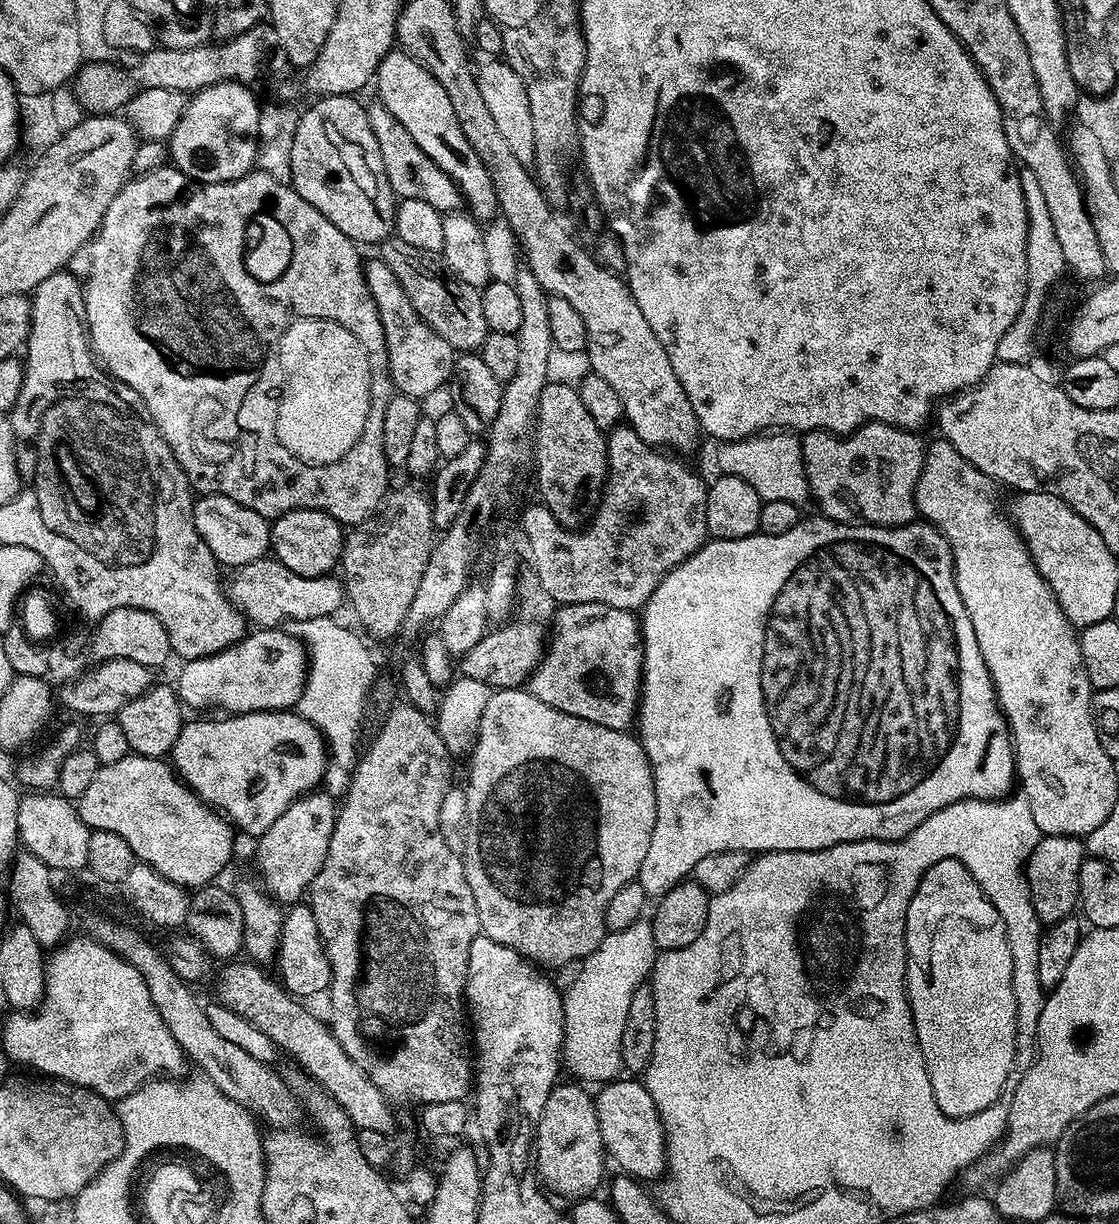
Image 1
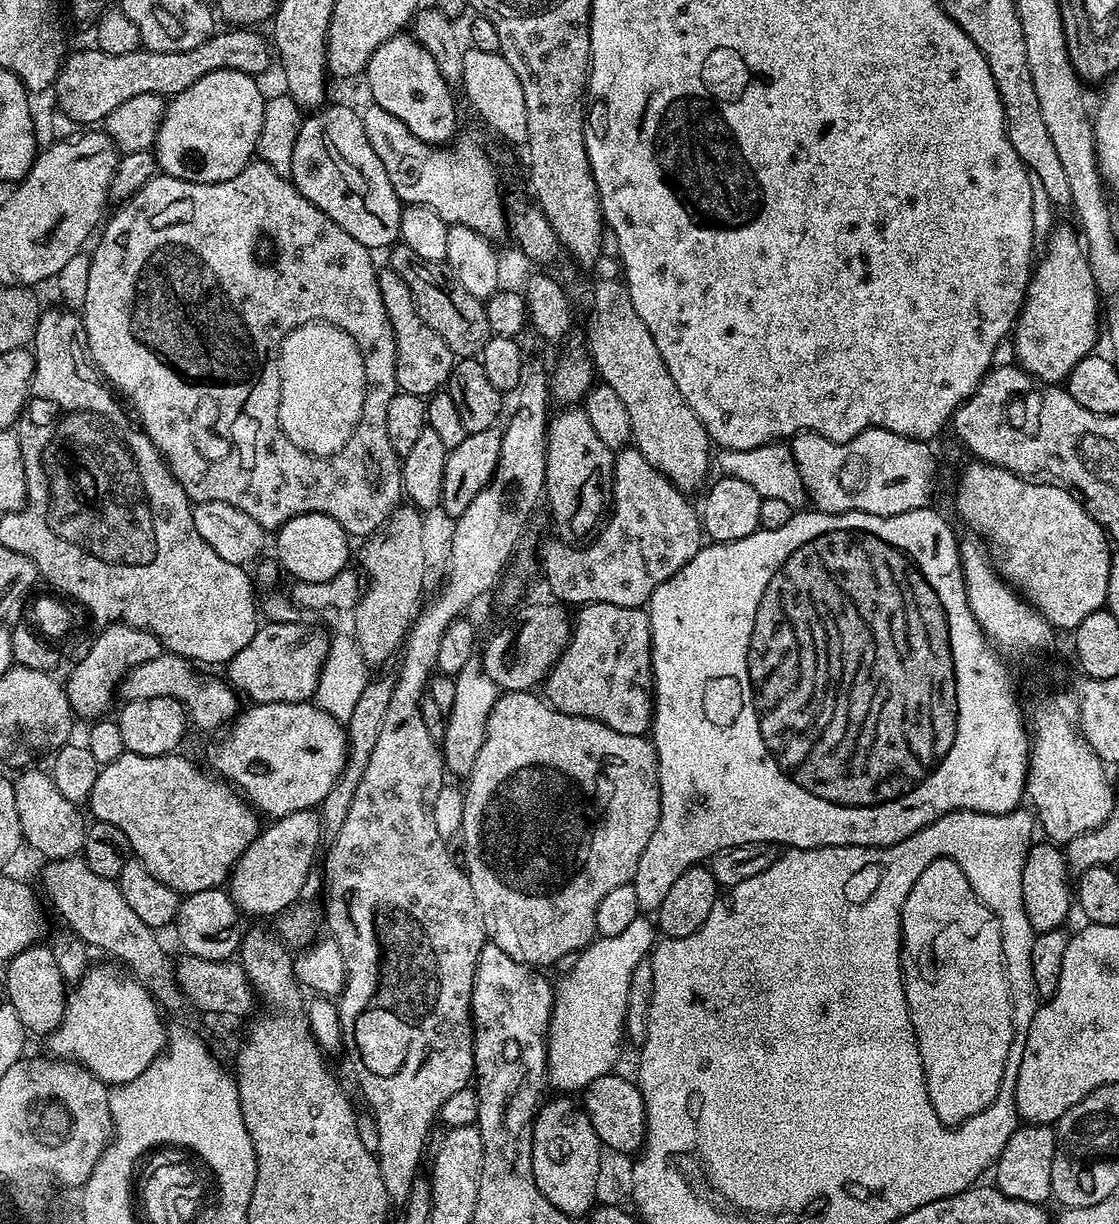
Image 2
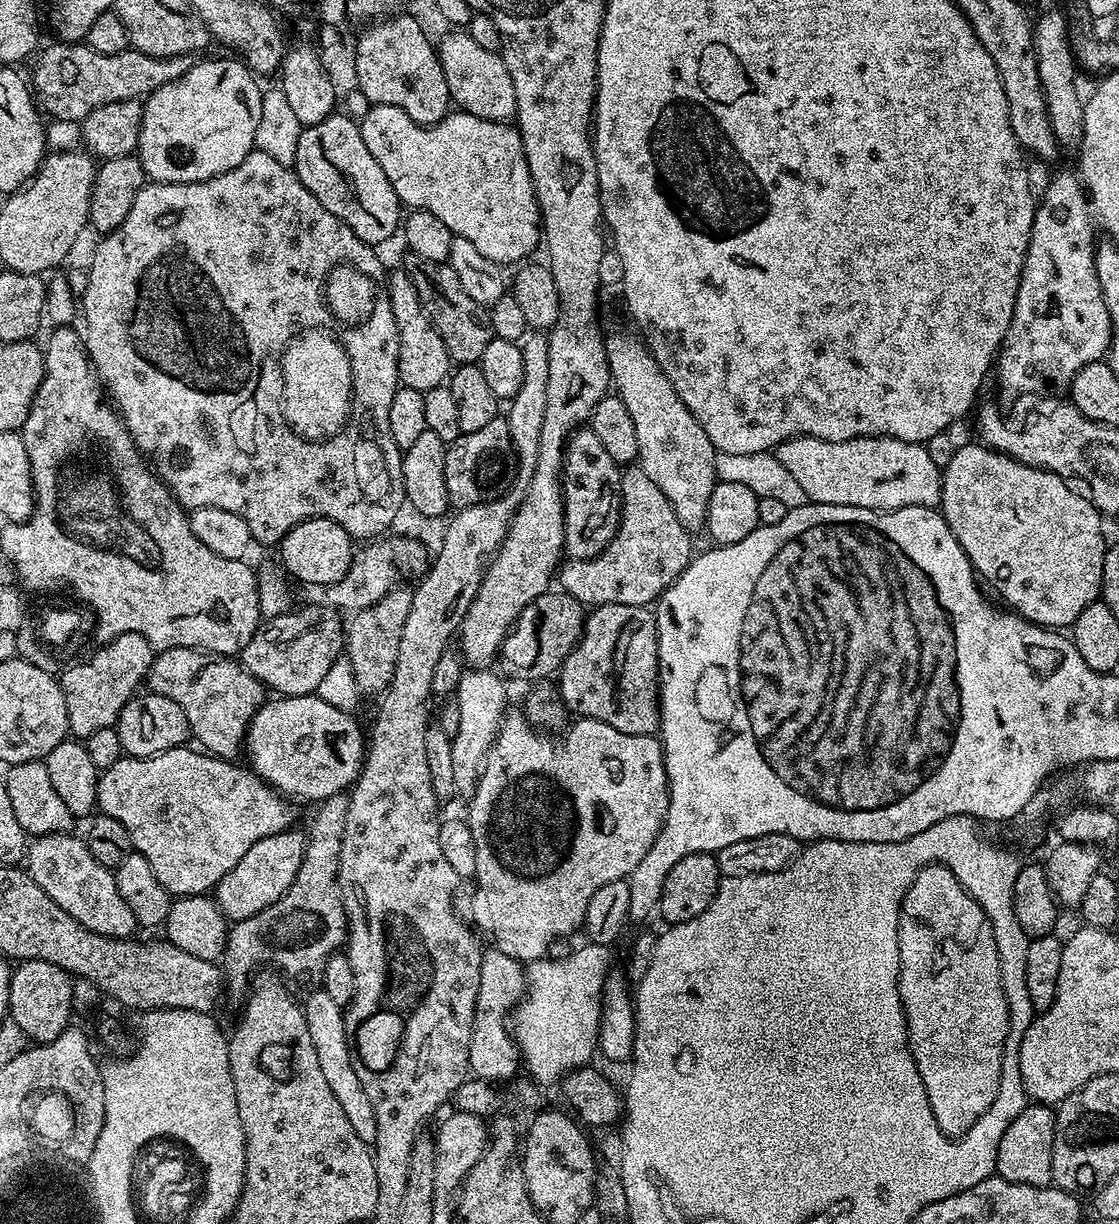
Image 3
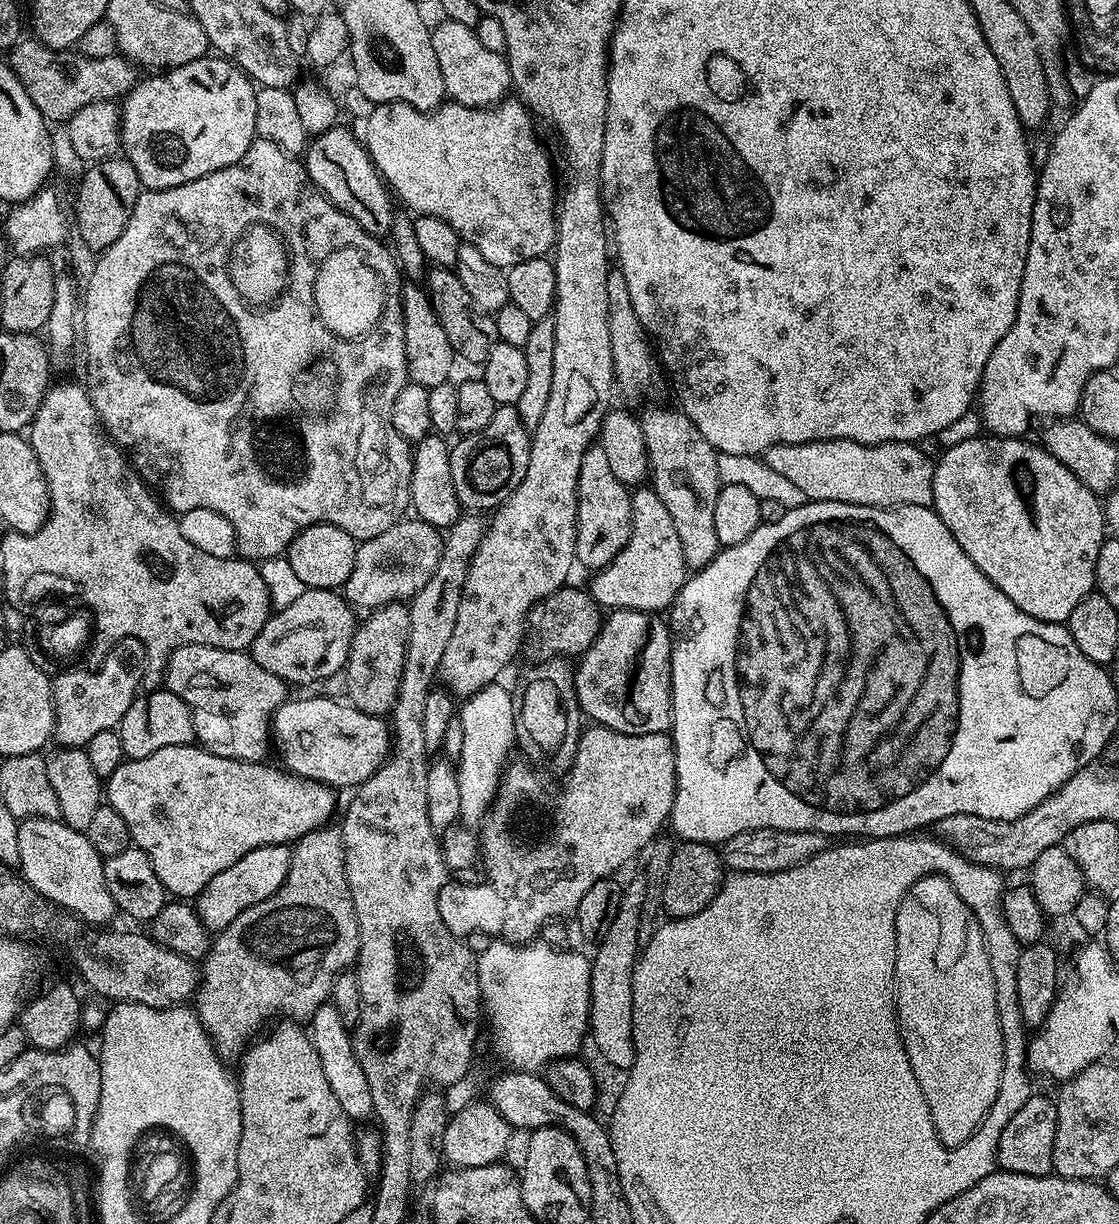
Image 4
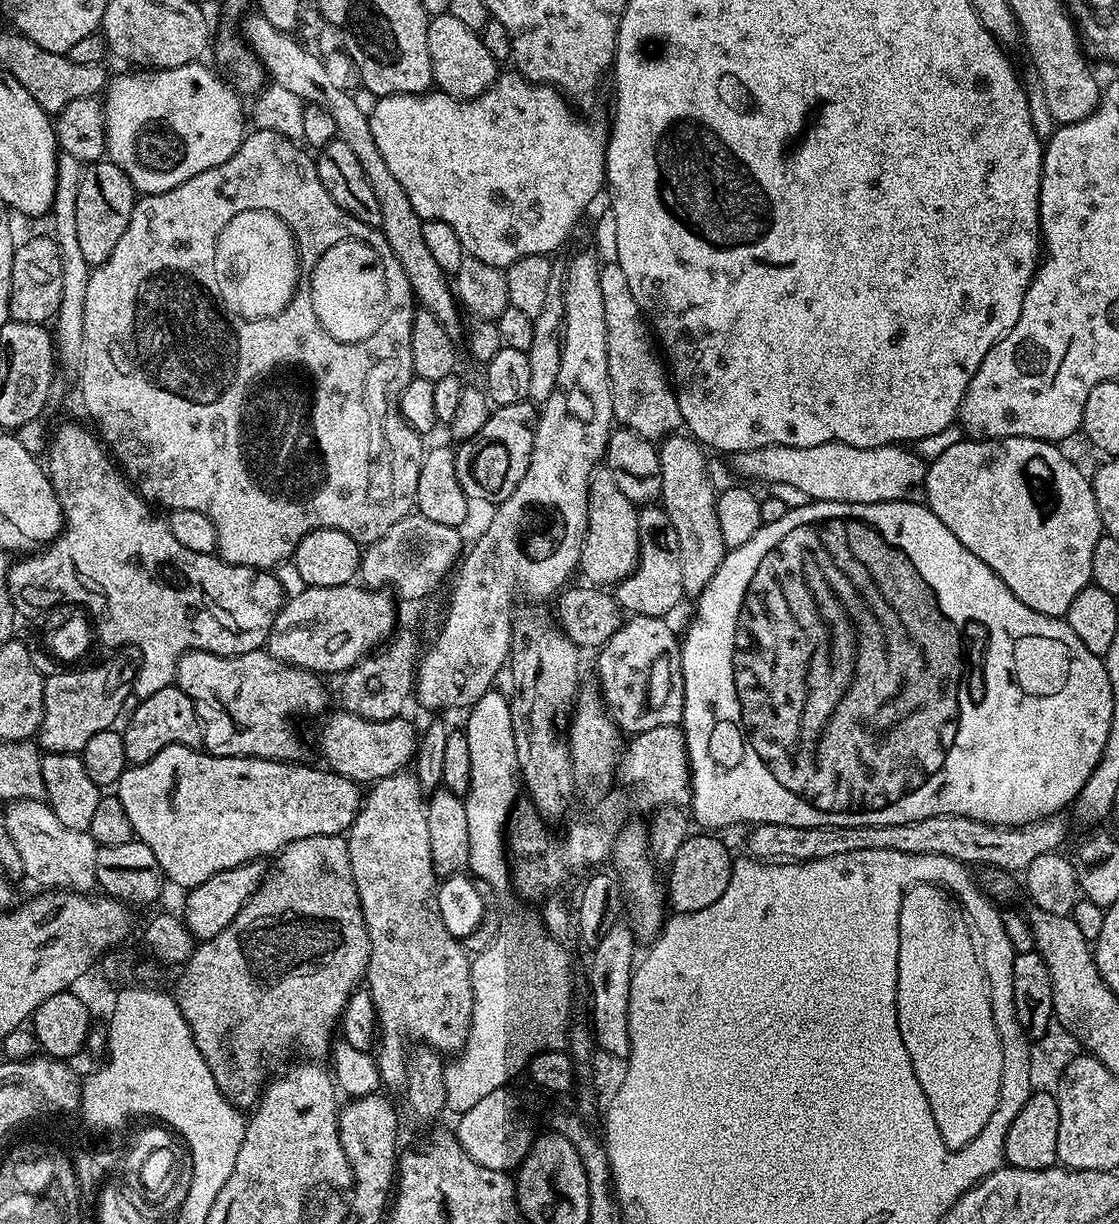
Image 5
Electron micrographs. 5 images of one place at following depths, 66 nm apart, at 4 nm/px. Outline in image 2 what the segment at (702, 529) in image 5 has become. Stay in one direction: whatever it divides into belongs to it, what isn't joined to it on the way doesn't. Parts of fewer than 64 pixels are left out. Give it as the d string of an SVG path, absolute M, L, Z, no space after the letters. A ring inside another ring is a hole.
M619 279L616 280L600 280L592 288L592 313L588 316L589 350L587 349L590 359L599 379L609 384L617 392L618 398L622 398L622 403L630 414L634 447L642 454L642 458L646 458L650 466L654 466L667 480L671 480L679 492L699 493L709 479L708 432L702 426L698 414L690 410L686 398L678 394L678 386L674 386L674 378L670 378L670 370L666 370L666 362L662 362L662 354L658 354L658 346L654 346L654 338L650 338L646 322L638 318L638 310L634 310L634 302L630 302L627 287Z

